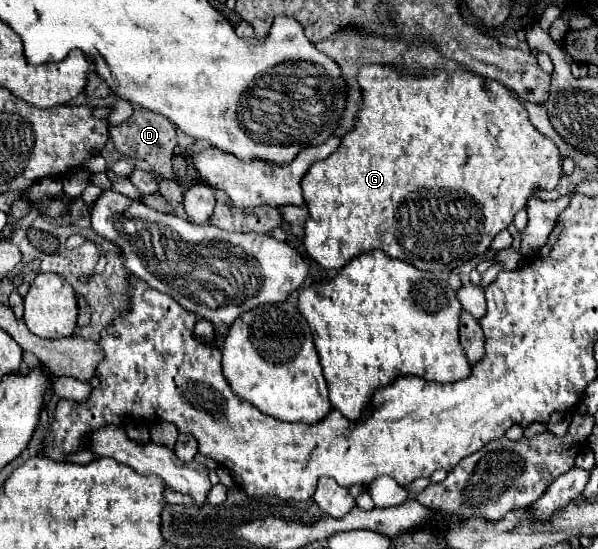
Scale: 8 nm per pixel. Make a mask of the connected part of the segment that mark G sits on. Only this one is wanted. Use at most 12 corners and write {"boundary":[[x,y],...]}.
{"boundary":[[358,70],[304,246],[450,274],[558,146],[500,82]]}

